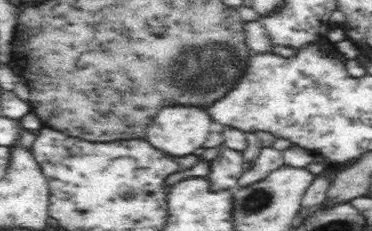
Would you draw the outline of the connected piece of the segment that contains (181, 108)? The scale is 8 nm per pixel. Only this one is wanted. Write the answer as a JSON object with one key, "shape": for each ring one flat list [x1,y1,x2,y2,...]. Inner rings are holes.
{"shape":[[168,105,163,106,156,114,156,118,147,128,145,138,158,149,172,155,187,155,192,154,196,148,202,147,210,132,221,129,217,122,212,120,212,115,208,113,207,108,200,105]]}

